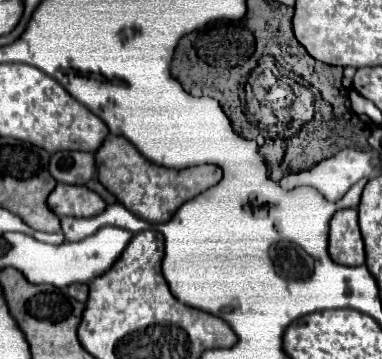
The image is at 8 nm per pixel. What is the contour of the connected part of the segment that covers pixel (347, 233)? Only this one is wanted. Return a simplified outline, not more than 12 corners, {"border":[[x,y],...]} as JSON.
{"border":[[358,210],[330,220],[328,252],[346,266],[364,264]]}

